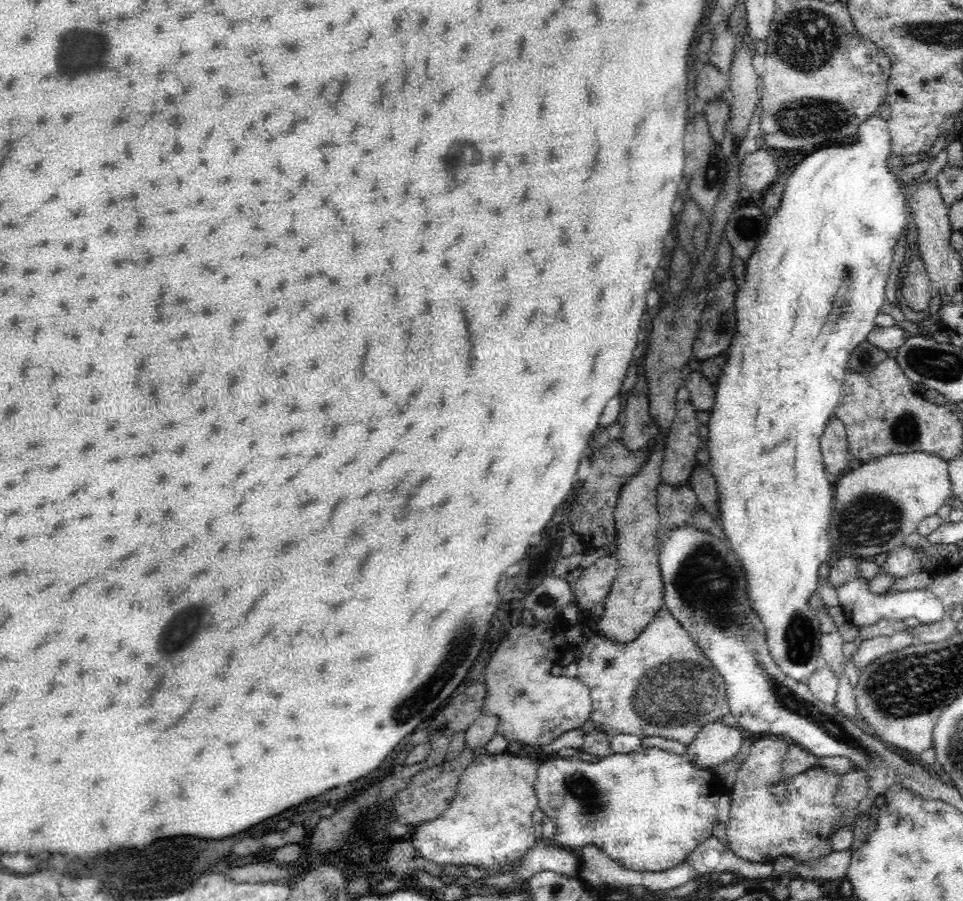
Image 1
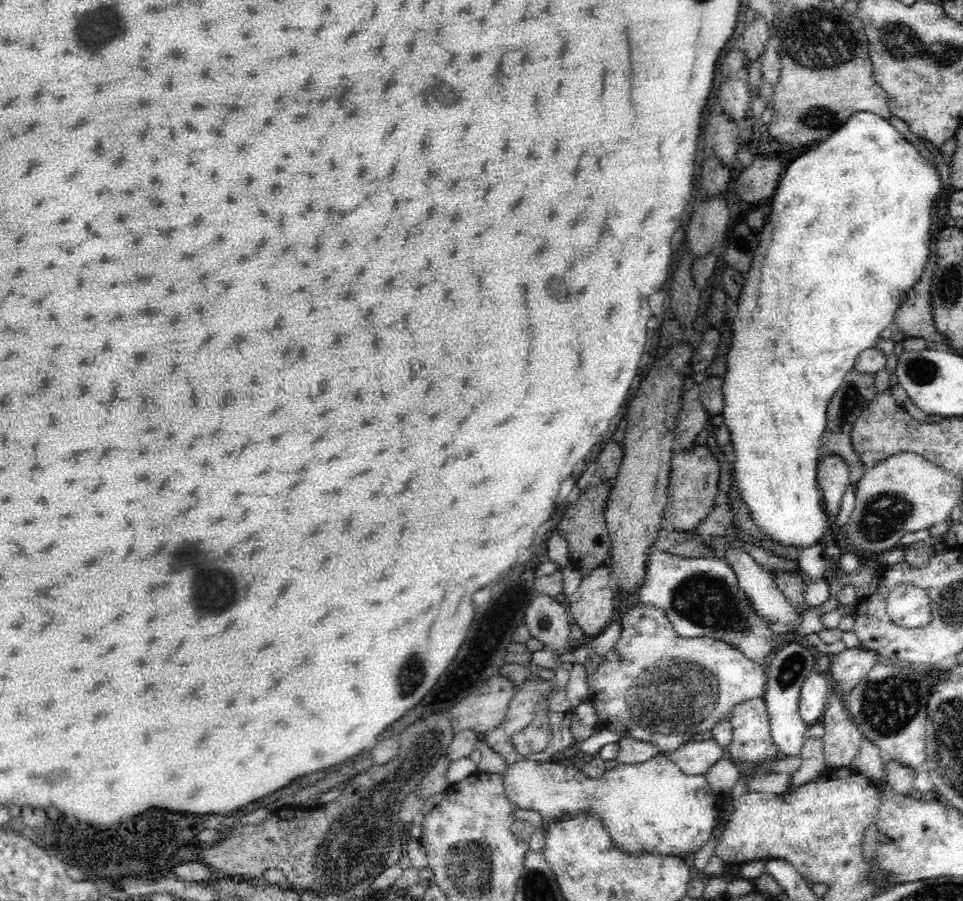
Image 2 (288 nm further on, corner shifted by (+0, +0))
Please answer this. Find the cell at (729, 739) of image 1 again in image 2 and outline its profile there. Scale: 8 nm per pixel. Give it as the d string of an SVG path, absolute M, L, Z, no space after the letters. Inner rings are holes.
M702 740L702 742L686 742L674 752L666 754L676 766L680 766L682 774L688 776L704 776L718 760L722 760L726 754L724 746L720 746L716 740Z

